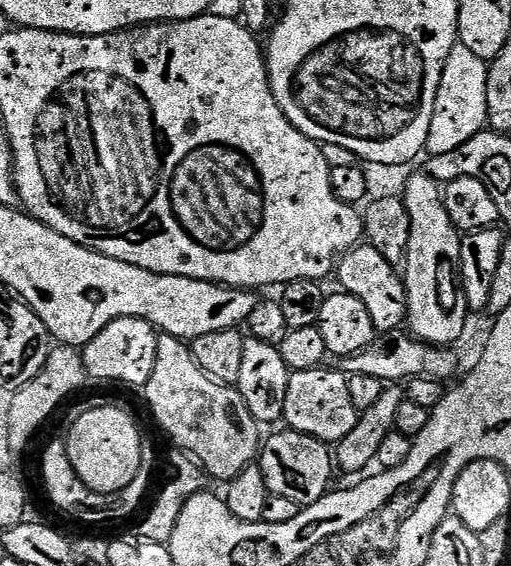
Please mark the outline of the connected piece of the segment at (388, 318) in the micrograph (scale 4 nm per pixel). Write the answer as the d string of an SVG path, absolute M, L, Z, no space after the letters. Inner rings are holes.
M359 244L342 256L336 267L336 278L342 281L341 289L348 294L355 294L368 308L372 324L379 335L398 332L408 322L408 297L403 275L376 248L369 244Z

